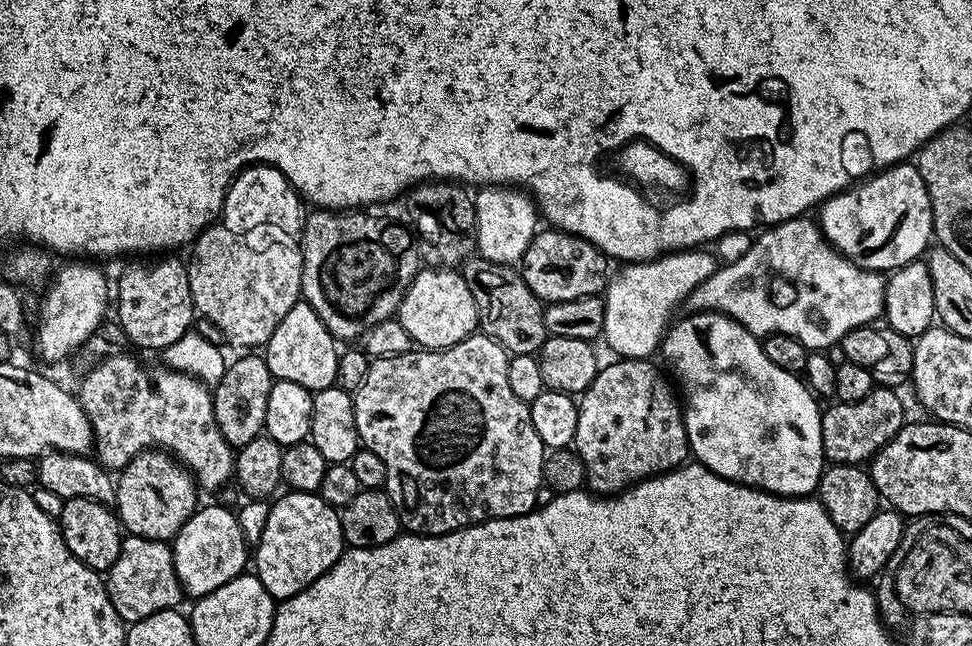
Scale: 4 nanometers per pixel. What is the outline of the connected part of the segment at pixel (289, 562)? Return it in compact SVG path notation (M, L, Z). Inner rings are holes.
M288 490L285 493L275 501L277 504L269 507L266 530L262 530L262 538L254 546L254 575L277 602L309 588L319 576L326 575L346 551L337 509L314 492Z

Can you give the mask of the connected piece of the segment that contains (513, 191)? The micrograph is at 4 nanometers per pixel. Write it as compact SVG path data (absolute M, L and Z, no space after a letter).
M484 186L475 193L474 199L478 255L487 263L497 266L519 265L538 231L538 209L535 199L527 191L516 186Z

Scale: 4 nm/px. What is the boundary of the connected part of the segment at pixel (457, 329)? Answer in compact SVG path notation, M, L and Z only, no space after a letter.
M444 266L431 267L425 267L414 277L398 313L398 319L402 326L406 326L406 334L410 334L413 345L424 350L454 346L473 335L478 328L474 294L470 294L470 286L466 286L463 275Z

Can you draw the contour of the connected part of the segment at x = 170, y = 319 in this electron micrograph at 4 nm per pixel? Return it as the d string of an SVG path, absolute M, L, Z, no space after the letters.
M164 254L153 264L132 264L120 276L120 281L114 284L114 316L120 319L120 328L128 335L132 344L140 348L157 348L163 350L169 348L182 334L190 331L194 324L194 309L192 307L192 295L190 294L190 278L188 266L183 259L175 260L175 255Z

